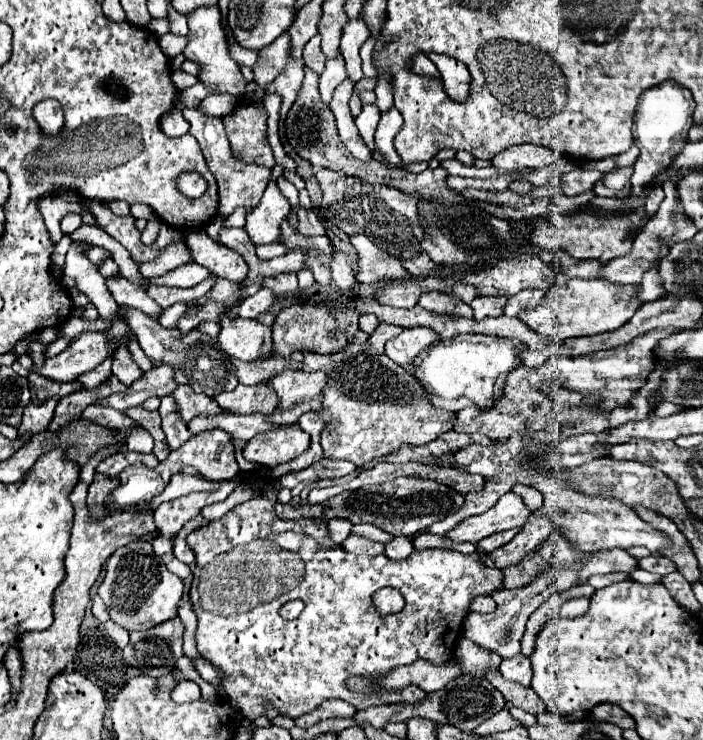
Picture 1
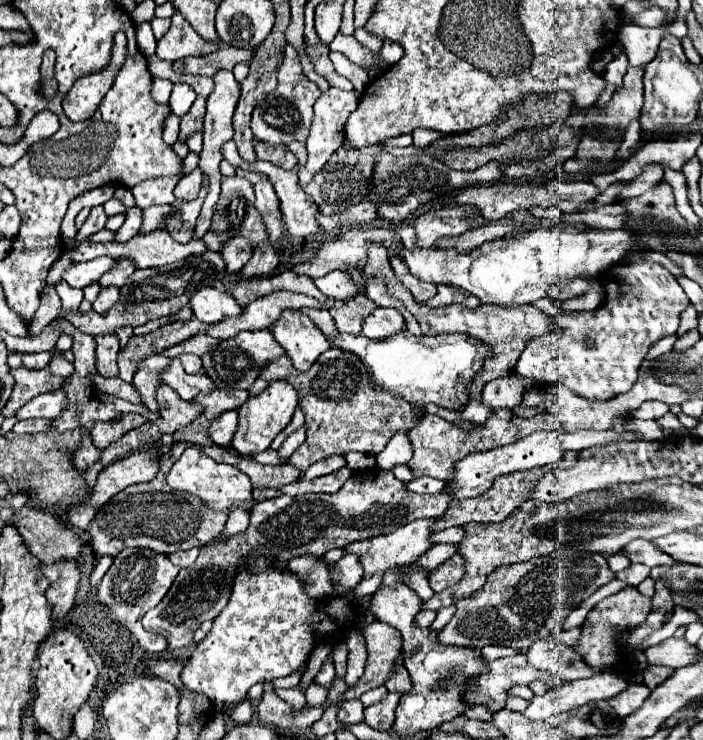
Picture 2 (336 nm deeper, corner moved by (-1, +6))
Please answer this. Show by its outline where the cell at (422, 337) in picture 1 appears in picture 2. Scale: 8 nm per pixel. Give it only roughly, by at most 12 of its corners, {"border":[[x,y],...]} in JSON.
{"border":[[375,308],[363,320],[363,336],[387,338],[403,330],[395,308]]}

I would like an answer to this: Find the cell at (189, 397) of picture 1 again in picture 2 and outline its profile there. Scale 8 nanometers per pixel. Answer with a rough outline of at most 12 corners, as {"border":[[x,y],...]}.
{"border":[[147,356],[135,370],[133,386],[151,412],[159,412],[155,390],[167,358]]}

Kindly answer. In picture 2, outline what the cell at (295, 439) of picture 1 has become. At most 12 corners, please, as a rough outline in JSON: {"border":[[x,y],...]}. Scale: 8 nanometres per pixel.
{"border":[[285,380],[237,410],[231,448],[259,454],[289,424],[299,394]]}

